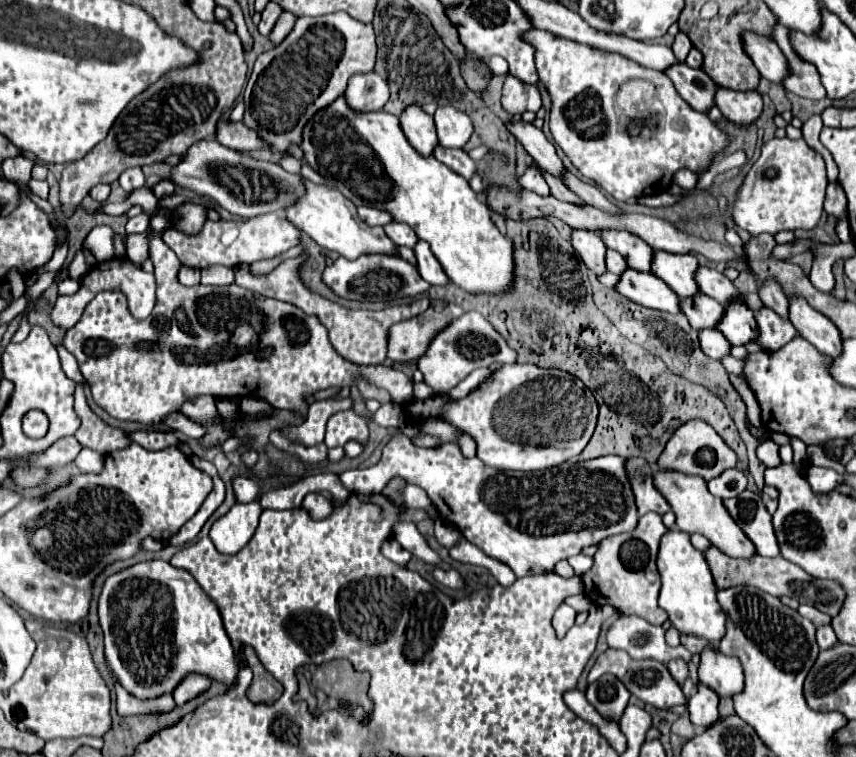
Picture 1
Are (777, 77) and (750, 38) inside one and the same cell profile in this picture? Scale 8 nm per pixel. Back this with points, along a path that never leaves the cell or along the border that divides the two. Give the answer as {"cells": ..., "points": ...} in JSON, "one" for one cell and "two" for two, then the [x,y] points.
{"cells":"one","points":[[774,63]]}

